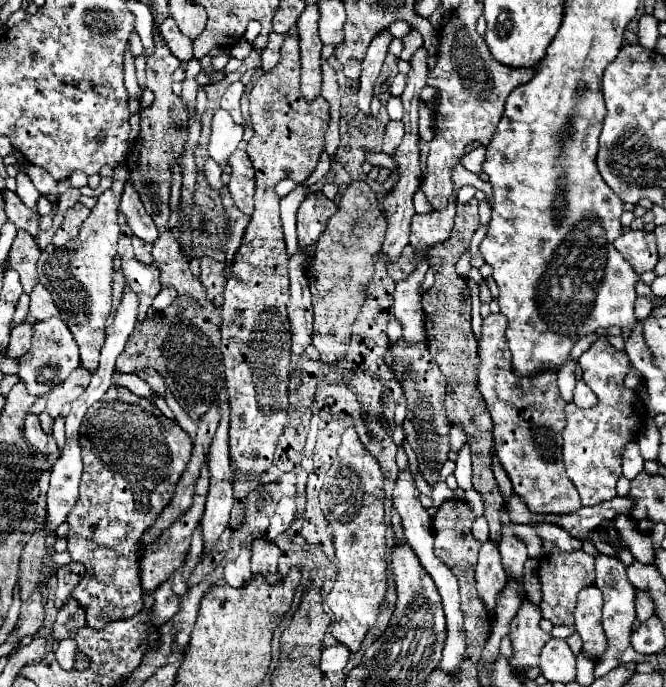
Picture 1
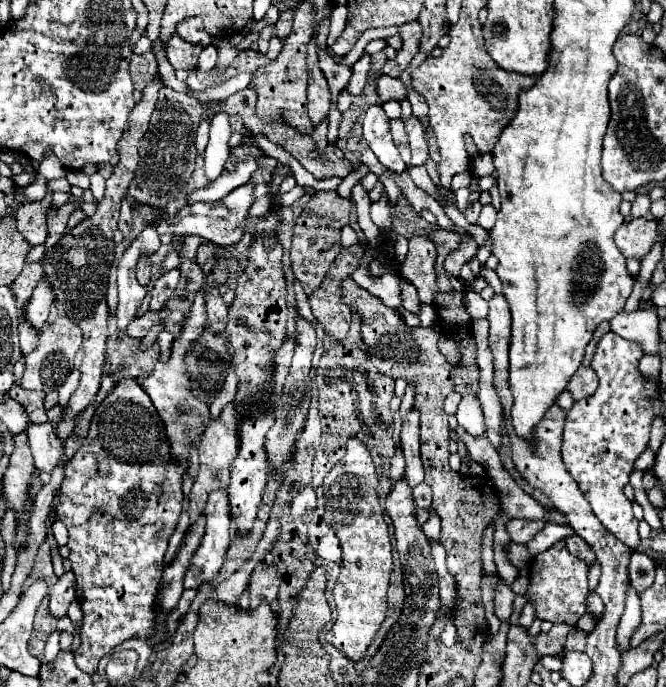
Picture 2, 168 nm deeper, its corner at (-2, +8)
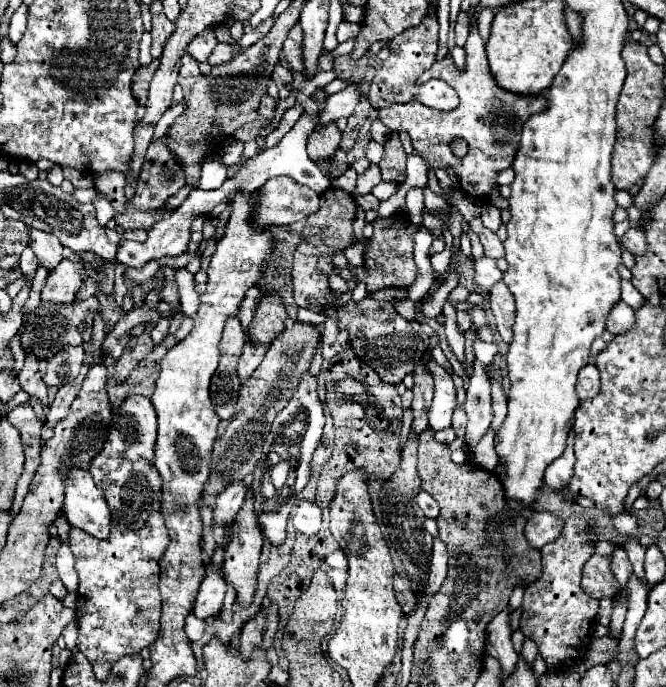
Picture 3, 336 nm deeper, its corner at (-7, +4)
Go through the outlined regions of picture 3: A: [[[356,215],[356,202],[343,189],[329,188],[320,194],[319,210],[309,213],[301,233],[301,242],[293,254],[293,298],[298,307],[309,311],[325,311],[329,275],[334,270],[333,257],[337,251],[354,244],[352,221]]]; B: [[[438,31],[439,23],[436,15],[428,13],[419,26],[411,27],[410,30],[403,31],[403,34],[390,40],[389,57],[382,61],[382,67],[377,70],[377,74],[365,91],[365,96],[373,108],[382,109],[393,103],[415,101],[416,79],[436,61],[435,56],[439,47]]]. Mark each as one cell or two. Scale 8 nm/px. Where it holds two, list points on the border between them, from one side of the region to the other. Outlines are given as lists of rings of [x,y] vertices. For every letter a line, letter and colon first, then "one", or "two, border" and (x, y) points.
A: one
B: one

